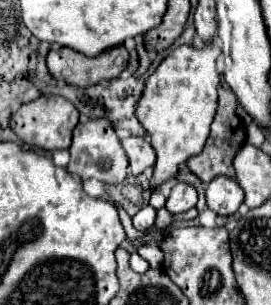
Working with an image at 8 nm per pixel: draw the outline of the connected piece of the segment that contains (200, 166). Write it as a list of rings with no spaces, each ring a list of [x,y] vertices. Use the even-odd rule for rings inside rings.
[[[220,88],[218,90],[218,110],[212,122],[212,132],[208,136],[208,142],[204,146],[204,150],[198,156],[192,156],[186,166],[202,180],[202,184],[208,184],[212,178],[216,176],[230,176],[234,178],[234,168],[232,168],[232,160],[234,154],[240,150],[240,146],[246,142],[246,124],[242,122],[242,118],[236,114],[236,98],[232,90]]]

